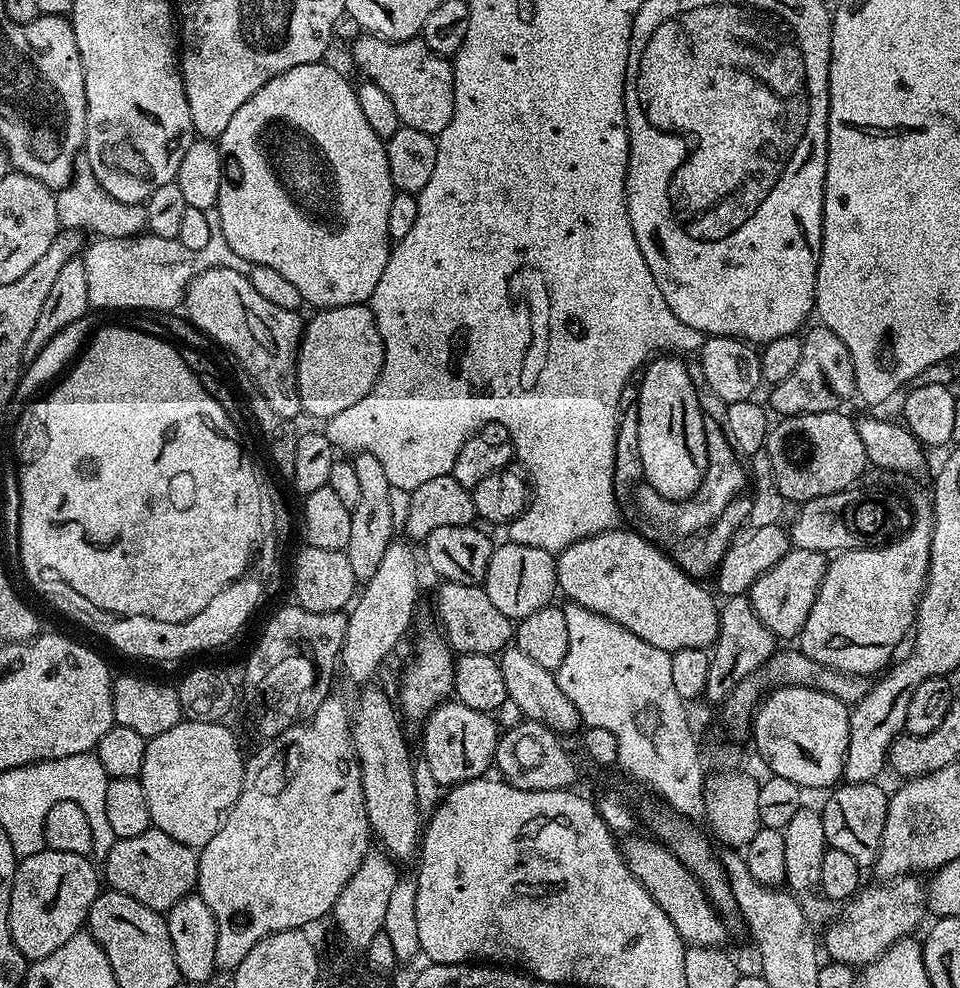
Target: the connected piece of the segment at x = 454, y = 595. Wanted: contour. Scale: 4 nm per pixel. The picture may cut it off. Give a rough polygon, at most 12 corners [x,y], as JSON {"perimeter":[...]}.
{"perimeter":[[478,584],[439,585],[456,654],[496,656],[514,621]]}

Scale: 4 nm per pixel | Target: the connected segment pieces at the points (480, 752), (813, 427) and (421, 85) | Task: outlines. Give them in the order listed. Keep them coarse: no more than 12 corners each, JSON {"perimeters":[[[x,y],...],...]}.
{"perimeters":[[[459,702],[423,721],[430,774],[441,786],[493,767],[501,733]],[[843,411],[785,416],[768,434],[785,501],[846,492],[869,467]],[[360,34],[352,60],[403,127],[436,138],[454,114],[453,61],[423,39]]]}

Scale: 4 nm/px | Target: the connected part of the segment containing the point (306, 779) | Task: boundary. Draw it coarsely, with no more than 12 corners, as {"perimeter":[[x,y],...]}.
{"perimeter":[[350,708],[292,732],[199,849],[217,969],[327,917],[370,851]]}

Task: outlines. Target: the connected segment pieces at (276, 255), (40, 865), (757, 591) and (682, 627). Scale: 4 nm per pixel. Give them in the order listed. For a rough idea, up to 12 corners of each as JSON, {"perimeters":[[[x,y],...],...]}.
{"perimeters":[[[328,62],[218,137],[234,254],[323,310],[390,255],[388,150]],[[87,856],[17,863],[8,929],[25,961],[66,946],[102,891]],[[793,547],[754,582],[752,608],[781,641],[799,637],[825,553]],[[617,526],[556,556],[573,604],[658,650],[711,649],[713,593]]]}

